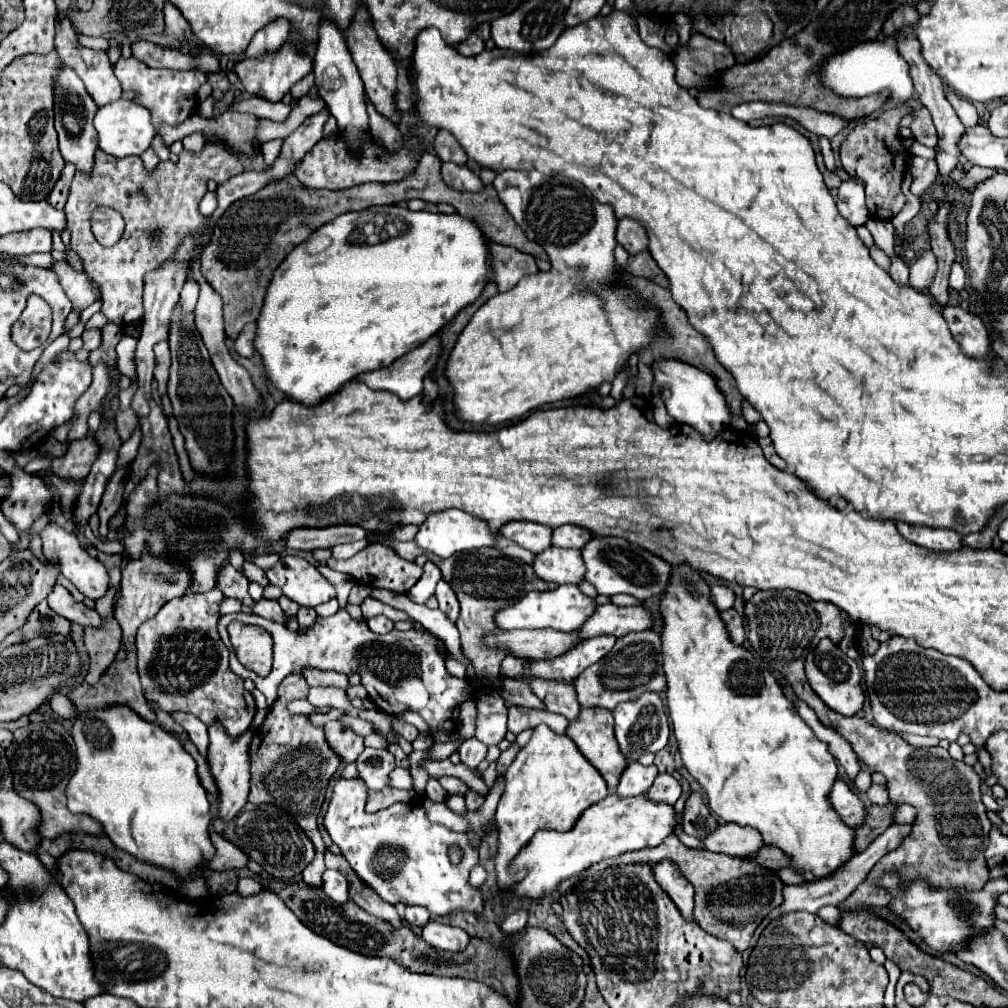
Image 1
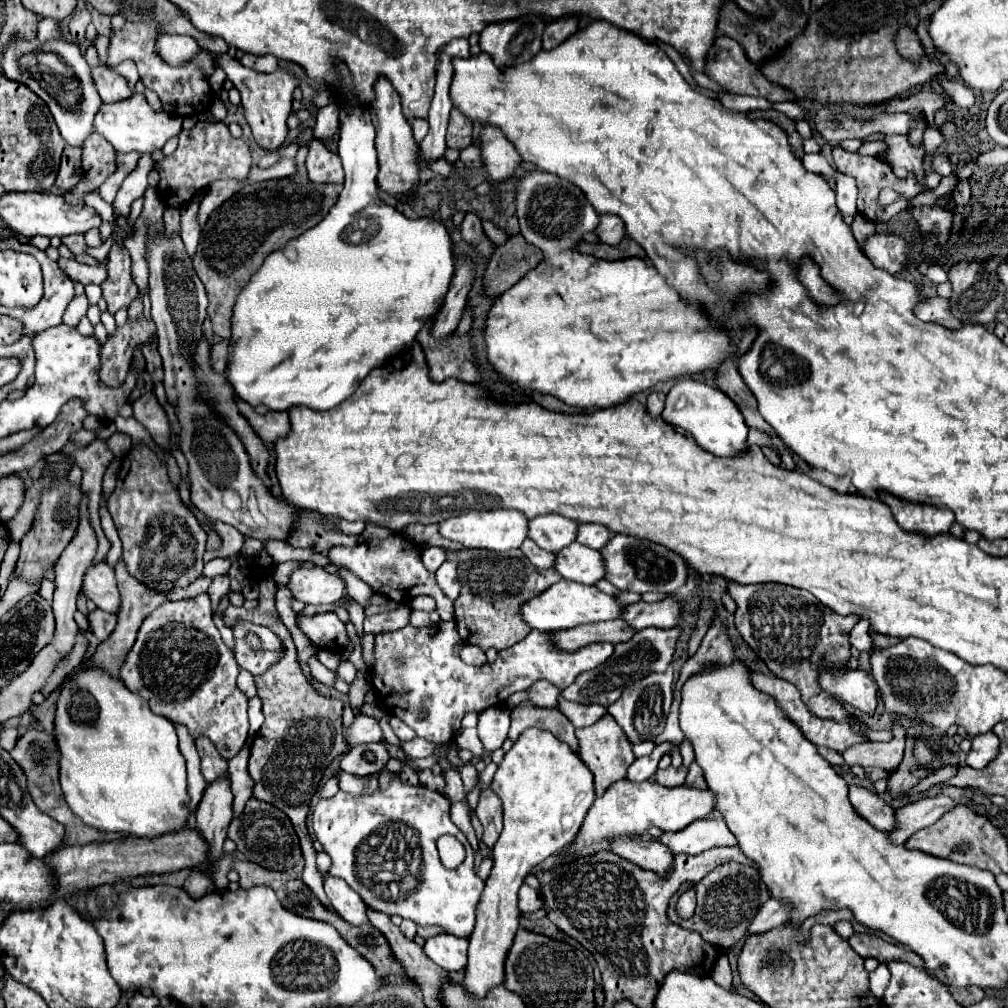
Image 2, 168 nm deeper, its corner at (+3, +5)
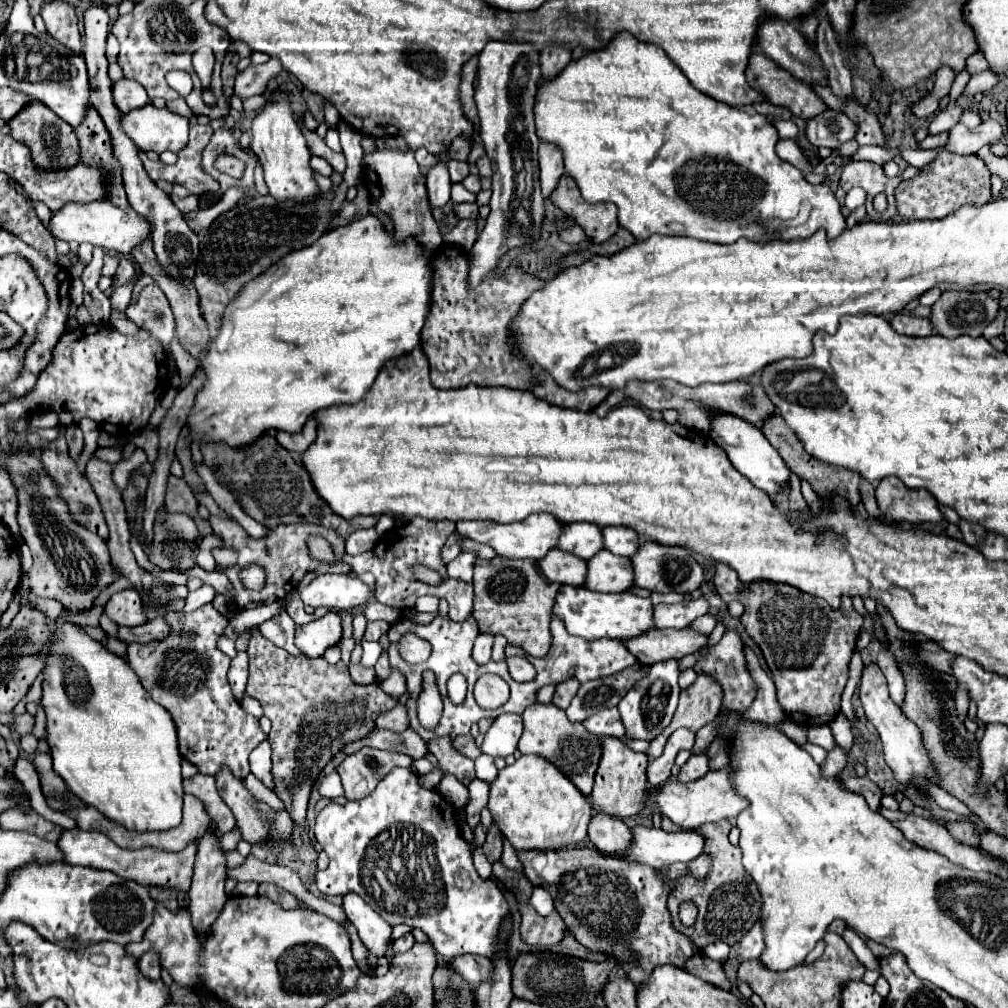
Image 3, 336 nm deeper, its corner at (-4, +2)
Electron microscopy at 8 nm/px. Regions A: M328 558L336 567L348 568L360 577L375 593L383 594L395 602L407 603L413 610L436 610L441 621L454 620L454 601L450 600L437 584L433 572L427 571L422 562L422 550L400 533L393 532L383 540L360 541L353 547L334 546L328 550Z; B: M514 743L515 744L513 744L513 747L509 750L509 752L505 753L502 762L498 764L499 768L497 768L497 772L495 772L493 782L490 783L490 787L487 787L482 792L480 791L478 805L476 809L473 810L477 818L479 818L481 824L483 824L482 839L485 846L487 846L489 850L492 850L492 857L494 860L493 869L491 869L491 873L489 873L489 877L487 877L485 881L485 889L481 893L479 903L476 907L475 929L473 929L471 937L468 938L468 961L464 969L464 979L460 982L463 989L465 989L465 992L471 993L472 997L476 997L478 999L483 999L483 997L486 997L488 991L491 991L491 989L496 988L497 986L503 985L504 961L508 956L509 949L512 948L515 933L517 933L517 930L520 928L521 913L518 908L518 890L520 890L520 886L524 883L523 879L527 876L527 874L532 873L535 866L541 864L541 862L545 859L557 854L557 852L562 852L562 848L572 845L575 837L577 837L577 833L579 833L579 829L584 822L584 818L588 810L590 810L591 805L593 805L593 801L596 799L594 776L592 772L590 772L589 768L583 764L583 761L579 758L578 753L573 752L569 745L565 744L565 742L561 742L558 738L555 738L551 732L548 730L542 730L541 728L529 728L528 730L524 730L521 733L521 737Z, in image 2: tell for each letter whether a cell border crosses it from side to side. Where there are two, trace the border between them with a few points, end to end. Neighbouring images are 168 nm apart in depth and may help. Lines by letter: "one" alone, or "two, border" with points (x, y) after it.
A: two, border (406, 602), (413, 596), (426, 594), (434, 600), (434, 607), (436, 609)
B: two, border (490, 787), (490, 790), (501, 803), (503, 823), (492, 849)

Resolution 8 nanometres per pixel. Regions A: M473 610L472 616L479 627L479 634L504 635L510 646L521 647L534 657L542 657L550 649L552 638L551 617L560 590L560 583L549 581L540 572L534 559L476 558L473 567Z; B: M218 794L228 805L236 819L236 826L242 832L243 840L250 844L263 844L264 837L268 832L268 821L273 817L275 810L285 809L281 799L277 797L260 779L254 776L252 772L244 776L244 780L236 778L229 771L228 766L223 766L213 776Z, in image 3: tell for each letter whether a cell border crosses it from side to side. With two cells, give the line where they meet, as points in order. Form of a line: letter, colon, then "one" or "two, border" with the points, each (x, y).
A: one
B: two, border (243, 780), (242, 782), (249, 794), (256, 800), (263, 801), (273, 811)

